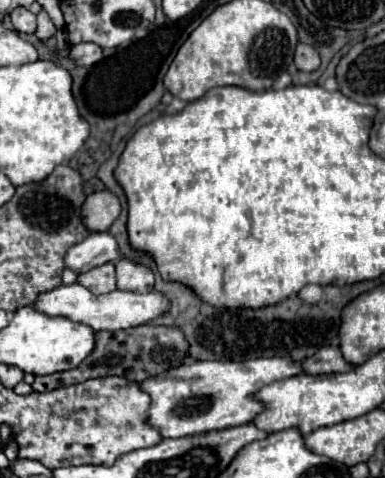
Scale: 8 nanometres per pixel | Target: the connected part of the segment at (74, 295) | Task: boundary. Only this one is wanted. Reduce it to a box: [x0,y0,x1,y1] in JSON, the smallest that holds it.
[34,283,170,331]

